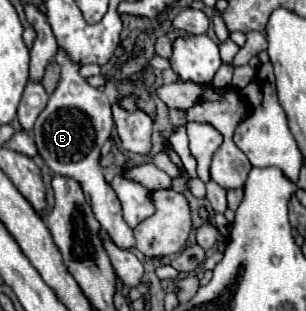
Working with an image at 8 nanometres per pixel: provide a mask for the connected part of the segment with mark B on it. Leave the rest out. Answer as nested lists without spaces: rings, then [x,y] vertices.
[[[58,51],[54,59],[62,67],[62,77],[56,91],[50,95],[48,105],[34,123],[36,149],[54,173],[64,173],[68,177],[78,177],[78,181],[82,181],[86,201],[90,201],[90,207],[94,209],[94,215],[100,221],[102,229],[120,249],[132,249],[136,245],[132,229],[122,219],[120,201],[116,193],[110,189],[110,185],[104,181],[100,169],[100,147],[112,135],[114,129],[110,101],[102,91],[90,87],[86,79],[78,75],[78,65],[74,65],[66,57],[66,53]]]

